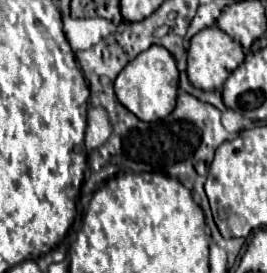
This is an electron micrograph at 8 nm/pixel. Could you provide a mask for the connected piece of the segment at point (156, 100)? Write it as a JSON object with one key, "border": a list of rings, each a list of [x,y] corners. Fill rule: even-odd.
{"border":[[[149,47],[141,55],[137,55],[115,79],[115,95],[119,103],[129,109],[141,121],[159,121],[165,119],[175,109],[179,87],[179,71],[175,59],[165,47]]]}

